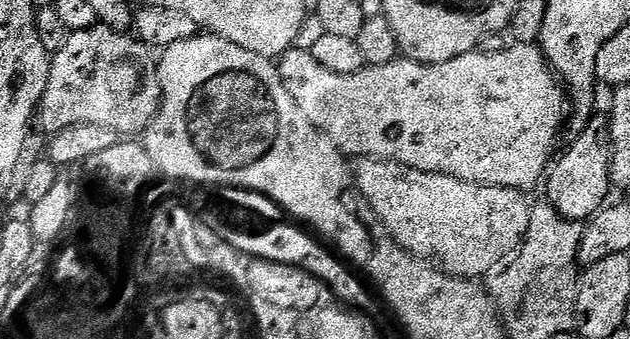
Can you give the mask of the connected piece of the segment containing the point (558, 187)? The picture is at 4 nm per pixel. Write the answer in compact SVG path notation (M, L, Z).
M588 125L574 136L571 148L554 160L545 179L546 202L551 204L561 218L572 219L575 223L592 219L608 202L607 189L611 189L613 185L610 180L610 160L604 140L603 143L599 140L599 135L593 128L594 126Z

